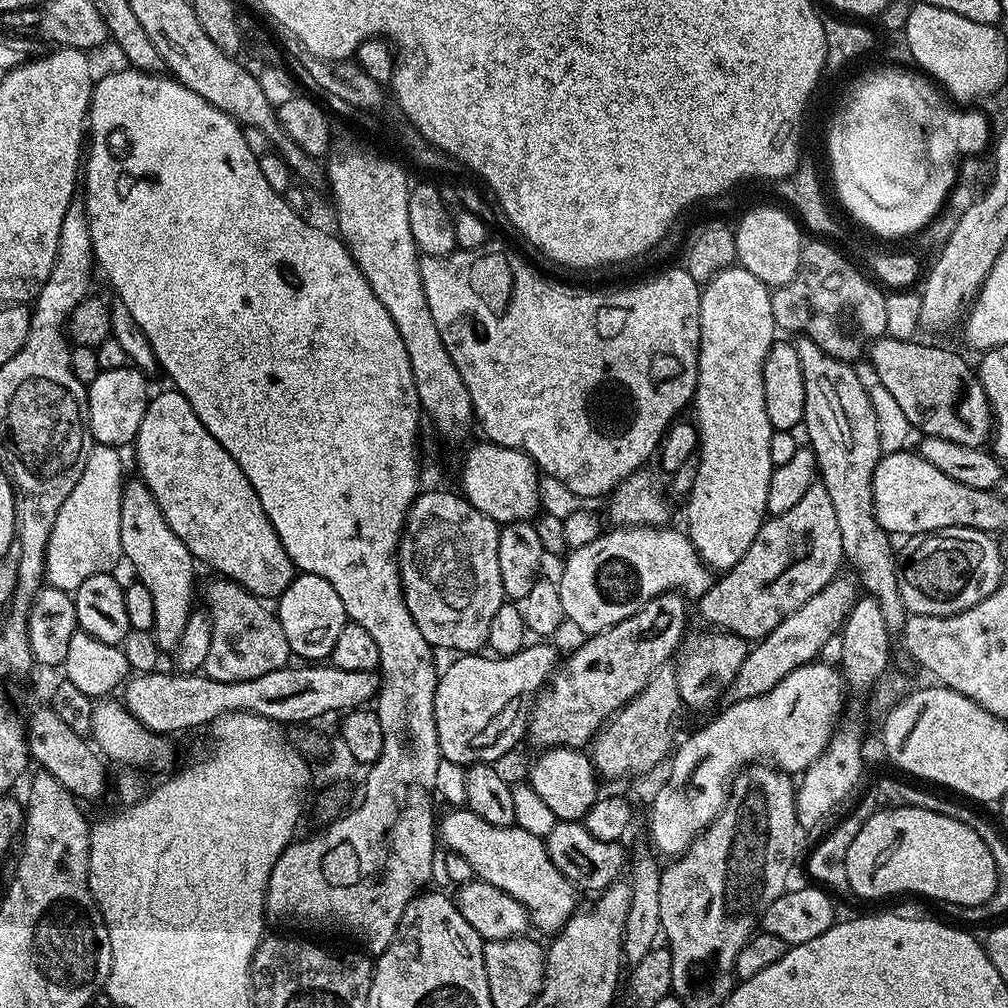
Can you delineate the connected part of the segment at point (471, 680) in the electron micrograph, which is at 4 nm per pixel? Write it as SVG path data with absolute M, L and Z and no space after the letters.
M532 642L513 656L501 656L487 660L484 654L460 654L448 669L439 673L434 694L434 722L438 730L440 754L452 764L495 765L519 740L525 739L528 731L528 717L534 697L548 682L558 655L548 642Z

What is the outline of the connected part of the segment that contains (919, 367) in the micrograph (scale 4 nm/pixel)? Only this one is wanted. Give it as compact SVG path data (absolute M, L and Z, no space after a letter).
M885 335L869 345L868 359L881 384L888 392L891 403L903 410L913 429L924 436L934 438L950 438L950 442L958 442L962 446L975 448L987 445L994 427L992 408L988 405L986 392L982 390L977 369L972 368L956 352L948 348L939 348L936 344L922 344L919 340L895 340Z

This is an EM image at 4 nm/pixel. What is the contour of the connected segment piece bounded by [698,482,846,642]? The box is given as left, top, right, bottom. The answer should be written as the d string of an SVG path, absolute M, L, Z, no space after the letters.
M821 482L814 483L806 494L786 514L768 516L763 526L758 530L754 542L750 542L750 550L742 554L742 558L733 568L728 569L719 578L713 579L710 590L698 598L700 616L705 620L707 627L712 630L733 632L749 642L759 642L769 636L798 606L810 602L822 586L826 586L841 571L840 563L845 563L842 548L842 535L838 530L837 515L834 514L833 503L826 492L826 486Z

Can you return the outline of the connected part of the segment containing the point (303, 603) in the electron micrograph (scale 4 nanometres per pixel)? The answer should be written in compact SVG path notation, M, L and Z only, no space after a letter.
M300 572L292 579L290 586L278 597L274 604L276 617L286 634L288 651L293 657L301 656L304 662L324 662L331 657L334 642L344 624L349 623L342 598L334 591L334 586L318 574Z

